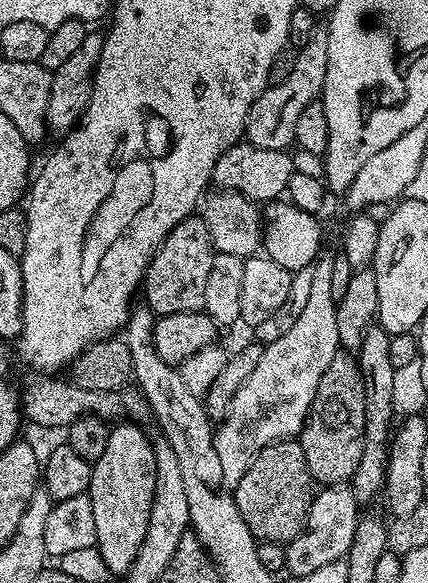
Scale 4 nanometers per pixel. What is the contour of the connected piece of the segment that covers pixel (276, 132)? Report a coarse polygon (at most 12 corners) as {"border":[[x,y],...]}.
{"border":[[318,29],[287,81],[251,105],[244,138],[292,148],[299,113],[327,81],[329,32]]}

